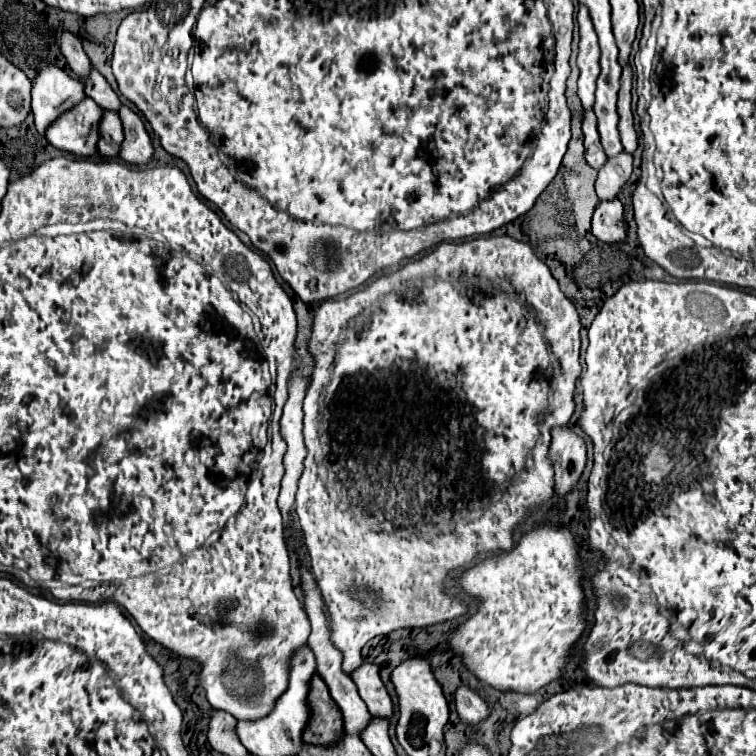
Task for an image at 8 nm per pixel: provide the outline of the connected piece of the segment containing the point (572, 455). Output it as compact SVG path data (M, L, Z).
M554 426L550 434L550 458L556 472L556 494L566 496L586 466L586 444L584 438L580 438L570 426Z

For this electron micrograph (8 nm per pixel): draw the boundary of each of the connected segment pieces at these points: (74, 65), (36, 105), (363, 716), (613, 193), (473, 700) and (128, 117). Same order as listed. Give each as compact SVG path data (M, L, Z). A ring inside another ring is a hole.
M62 30L62 32L58 34L58 46L60 46L62 54L64 54L66 60L68 60L68 66L70 66L80 78L86 78L86 76L90 74L92 64L90 64L86 52L82 50L80 40L78 40L76 36L72 36L70 32L64 32L64 30Z
M54 64L42 66L32 86L32 114L38 134L44 136L52 122L56 122L66 110L74 108L84 98L86 92L80 78L70 78Z
M300 562L300 574L302 574L302 590L304 590L304 604L306 604L306 614L310 618L310 624L312 624L312 632L310 632L310 638L308 638L308 646L310 650L316 654L316 662L318 662L318 674L322 676L322 680L326 682L326 686L330 688L330 694L332 698L336 700L336 704L340 706L342 710L342 716L344 716L344 732L346 734L354 734L354 736L360 736L362 730L368 726L368 722L372 720L370 712L366 710L366 704L362 702L362 698L358 696L358 690L356 690L356 684L352 682L352 678L342 670L342 652L330 642L330 630L326 626L326 618L324 618L324 612L322 612L322 598L320 598L320 590L312 578L312 574L308 574L308 566L306 562Z
M622 152L618 158L608 158L606 166L598 172L596 194L600 200L614 200L622 186L632 176L632 156Z
M460 686L456 690L456 710L458 710L460 722L464 722L468 726L476 726L490 716L488 704L476 692L472 692L468 686Z
M122 106L120 120L124 124L124 142L120 150L120 158L128 164L148 164L154 156L152 140L144 128L144 122L136 112L132 112L128 106Z

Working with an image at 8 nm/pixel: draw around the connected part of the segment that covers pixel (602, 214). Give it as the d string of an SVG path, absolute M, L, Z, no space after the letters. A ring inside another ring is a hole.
M620 200L600 202L592 216L592 234L606 244L624 244L628 236L628 224Z

